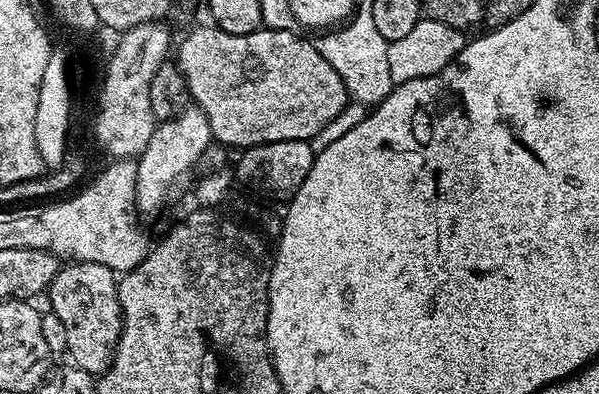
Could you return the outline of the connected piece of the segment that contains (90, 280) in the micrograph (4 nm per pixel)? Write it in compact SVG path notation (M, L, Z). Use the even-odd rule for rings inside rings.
M69 262L58 271L47 289L48 307L67 330L65 352L83 370L100 374L109 369L113 349L121 337L121 303L117 293L118 277L99 262Z

